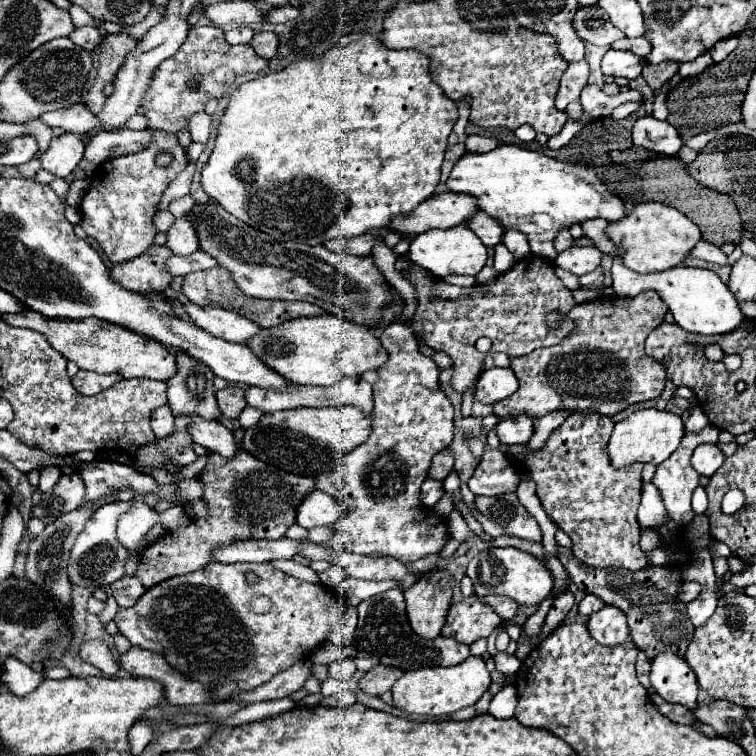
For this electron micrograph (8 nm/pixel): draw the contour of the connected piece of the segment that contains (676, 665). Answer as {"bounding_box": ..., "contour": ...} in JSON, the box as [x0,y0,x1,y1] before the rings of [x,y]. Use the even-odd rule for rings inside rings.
{"bounding_box":[650,652,698,708],"contour":[[[660,652],[652,660],[650,682],[652,688],[666,702],[676,702],[686,708],[696,706],[696,696],[698,696],[696,674],[692,674],[688,662],[676,656],[674,652]]]}

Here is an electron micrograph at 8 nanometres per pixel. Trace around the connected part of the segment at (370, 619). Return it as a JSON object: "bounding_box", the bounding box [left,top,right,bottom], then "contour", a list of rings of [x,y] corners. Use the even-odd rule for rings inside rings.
{"bounding_box":[312,590,470,670],"contour":[[[388,590],[382,594],[376,594],[358,606],[358,628],[356,628],[356,638],[354,644],[348,648],[332,646],[332,644],[322,644],[318,650],[312,654],[314,664],[330,664],[340,658],[370,658],[380,664],[392,664],[402,670],[418,670],[418,668],[432,668],[432,666],[456,666],[464,662],[470,656],[470,648],[452,640],[438,636],[434,640],[420,640],[406,618],[404,610],[404,594],[402,590]]]}

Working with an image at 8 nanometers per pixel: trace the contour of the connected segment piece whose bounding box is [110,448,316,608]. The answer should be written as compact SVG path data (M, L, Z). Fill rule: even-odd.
M242 448L232 458L210 452L200 480L204 482L202 500L208 504L208 518L192 520L192 524L182 532L166 532L154 546L140 554L136 574L122 576L110 584L114 598L122 608L132 606L148 588L162 580L204 568L212 560L210 552L222 544L248 538L282 538L296 522L300 502L316 488L312 478L272 468Z

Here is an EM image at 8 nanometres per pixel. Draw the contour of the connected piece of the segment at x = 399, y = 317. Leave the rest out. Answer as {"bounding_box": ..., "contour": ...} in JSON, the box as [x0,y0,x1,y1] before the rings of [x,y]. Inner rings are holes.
{"bounding_box":[376,254,576,394],"contour":[[[534,254],[518,260],[508,272],[498,274],[490,284],[474,284],[474,286],[452,286],[428,270],[420,270],[420,266],[408,262],[408,268],[400,272],[416,290],[416,312],[414,318],[404,318],[406,300],[394,288],[390,290],[392,302],[382,308],[382,318],[376,324],[376,330],[382,332],[392,322],[406,322],[406,326],[414,332],[418,342],[426,346],[446,352],[454,362],[452,388],[460,394],[466,394],[474,388],[486,354],[476,350],[476,340],[488,336],[492,340],[490,352],[504,352],[508,356],[524,356],[540,346],[546,346],[546,338],[556,338],[556,344],[562,340],[566,330],[574,330],[576,324],[566,318],[558,330],[548,330],[544,324],[544,316],[550,310],[560,310],[564,316],[576,306],[572,292],[562,284],[562,280],[554,272],[554,262],[546,258],[536,258]]]}

